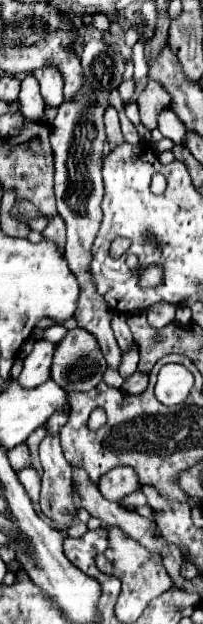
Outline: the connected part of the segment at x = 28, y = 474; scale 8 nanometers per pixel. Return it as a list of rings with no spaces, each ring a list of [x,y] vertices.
[[[23,467],[17,471],[19,481],[23,483],[27,495],[31,497],[31,501],[39,501],[39,491],[41,491],[41,477],[33,467]]]

